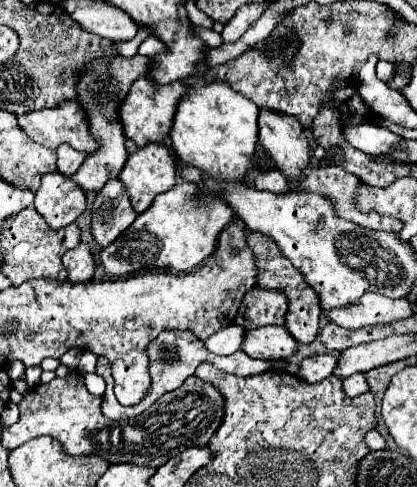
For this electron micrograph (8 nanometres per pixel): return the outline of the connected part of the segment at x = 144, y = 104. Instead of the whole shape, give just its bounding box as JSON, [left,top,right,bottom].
[120,77,188,147]

